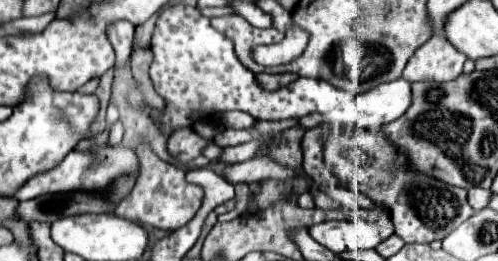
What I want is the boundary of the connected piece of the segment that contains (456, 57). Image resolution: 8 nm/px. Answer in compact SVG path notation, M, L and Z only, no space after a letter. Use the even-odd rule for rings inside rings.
M443 33L433 35L427 43L423 43L413 57L409 59L403 79L409 83L413 81L451 81L461 75L463 63L467 61L467 55L457 51Z

